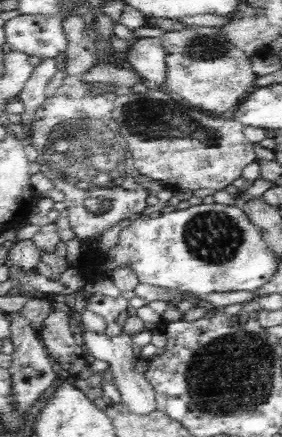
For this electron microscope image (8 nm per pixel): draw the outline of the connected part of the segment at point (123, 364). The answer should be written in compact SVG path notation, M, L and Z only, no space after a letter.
M73 312L72 316L72 328L75 330L76 335L79 337L80 342L86 348L91 359L102 360L108 363L109 379L116 385L116 389L120 392L121 402L127 407L127 409L138 415L144 417L144 415L152 415L156 408L155 391L152 384L144 377L144 374L136 372L134 366L136 362L133 361L134 356L134 341L133 338L126 335L125 331L122 331L119 335L108 336L105 333L94 333L94 331L87 330L87 327L78 321L76 314Z

